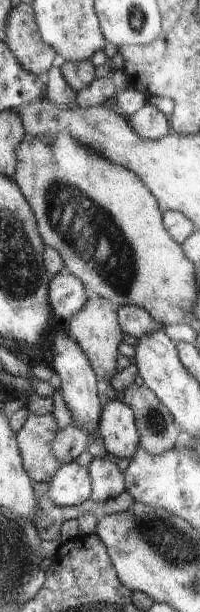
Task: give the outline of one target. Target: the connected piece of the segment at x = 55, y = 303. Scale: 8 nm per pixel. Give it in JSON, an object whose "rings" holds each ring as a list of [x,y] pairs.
{"rings":[[[60,272],[50,278],[48,300],[52,311],[64,321],[70,322],[85,307],[89,293],[74,275]]]}

